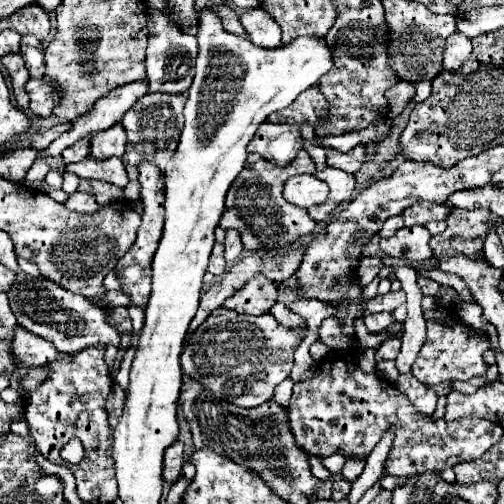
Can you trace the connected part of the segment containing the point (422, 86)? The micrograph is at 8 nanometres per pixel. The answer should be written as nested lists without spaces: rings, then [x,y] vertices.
[[[420,81],[420,83],[416,83],[416,97],[414,97],[412,105],[416,105],[416,103],[422,103],[426,97],[430,97],[430,91],[432,91],[432,85],[430,85],[430,81]]]

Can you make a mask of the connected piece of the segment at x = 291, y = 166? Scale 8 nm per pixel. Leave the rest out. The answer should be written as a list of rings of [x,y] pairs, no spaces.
[[[250,153],[246,163],[248,163],[248,167],[244,167],[240,171],[240,177],[236,177],[232,189],[228,191],[226,209],[222,213],[220,227],[240,231],[240,237],[242,237],[246,251],[280,249],[280,247],[290,245],[308,233],[314,233],[316,221],[310,219],[308,211],[300,209],[296,205],[288,205],[282,197],[284,183],[292,175],[316,173],[316,167],[314,167],[312,159],[308,157],[308,153],[298,153],[298,157],[292,163],[288,163],[286,167],[278,167],[256,153]]]

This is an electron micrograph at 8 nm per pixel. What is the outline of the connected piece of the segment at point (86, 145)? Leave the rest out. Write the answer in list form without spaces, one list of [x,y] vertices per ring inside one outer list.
[[[80,139],[72,147],[64,149],[64,153],[62,153],[66,163],[78,163],[78,161],[86,159],[88,155],[90,155],[90,139]]]

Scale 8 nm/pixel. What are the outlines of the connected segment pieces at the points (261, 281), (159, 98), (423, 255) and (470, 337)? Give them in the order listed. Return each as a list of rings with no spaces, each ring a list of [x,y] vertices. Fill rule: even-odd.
[[[258,273],[252,279],[248,279],[238,293],[228,297],[222,303],[222,307],[238,313],[262,315],[268,313],[276,301],[278,301],[278,285],[270,281],[264,273]]]
[[[148,93],[148,97],[142,97],[128,113],[124,113],[120,125],[128,133],[128,145],[126,145],[126,155],[122,157],[124,165],[140,165],[144,157],[148,161],[158,161],[158,167],[164,169],[166,163],[170,161],[172,153],[176,151],[180,129],[182,129],[182,109],[184,109],[186,95],[176,95],[168,97],[166,93]]]
[[[422,227],[418,229],[398,229],[392,237],[380,241],[382,253],[398,259],[408,259],[408,261],[428,261],[434,259],[432,249],[428,247],[430,233]]]
[[[428,321],[428,341],[422,345],[414,365],[412,375],[424,383],[424,385],[438,385],[442,381],[466,381],[476,375],[484,375],[488,365],[484,363],[482,355],[490,349],[490,341],[484,333],[478,333],[474,329],[468,329],[462,321],[450,321],[450,323],[436,323]]]

